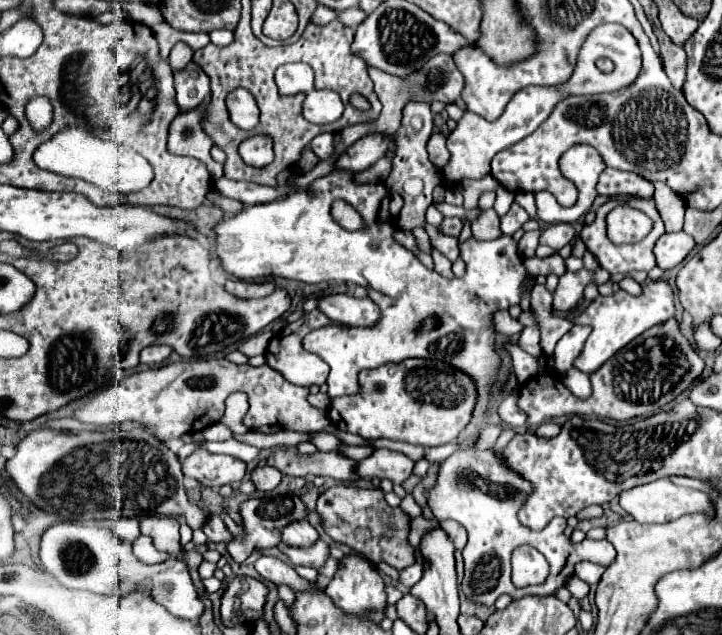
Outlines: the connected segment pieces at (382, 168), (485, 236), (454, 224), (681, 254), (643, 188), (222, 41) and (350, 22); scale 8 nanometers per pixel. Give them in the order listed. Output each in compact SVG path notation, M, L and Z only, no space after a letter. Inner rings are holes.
M385 157L385 159L379 159L375 165L371 165L369 169L357 173L353 179L357 183L381 183L389 177L391 173L391 161Z
M487 209L479 215L479 219L473 221L471 225L473 229L473 237L477 241L489 241L489 239L499 239L503 233L501 233L501 227L499 227L499 215L493 211L493 209Z
M445 217L439 231L447 233L447 235L453 235L453 237L459 237L461 229L463 229L463 221L459 217Z
M685 231L665 233L653 249L655 259L657 259L657 267L661 267L663 271L673 269L689 255L689 251L693 247L695 247L695 239L691 235L687 235Z
M605 169L597 183L599 195L629 195L629 197L651 197L653 195L653 183L627 171L617 169Z
M217 29L217 31L211 31L209 33L211 43L215 45L229 45L233 41L233 31L227 31L227 29Z
M345 9L345 11L341 11L341 13L337 15L337 19L339 19L343 25L353 27L353 29L355 29L365 17L367 17L367 15L365 15L361 9Z

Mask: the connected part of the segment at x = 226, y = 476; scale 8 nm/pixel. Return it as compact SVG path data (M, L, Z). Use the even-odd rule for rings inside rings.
M195 451L181 463L181 467L185 477L191 477L205 487L239 483L247 471L247 463L229 455L213 455L207 451Z

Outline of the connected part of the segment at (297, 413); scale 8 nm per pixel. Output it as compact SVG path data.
M229 359L211 361L175 361L159 369L145 369L123 377L119 383L105 387L97 393L89 393L83 401L77 401L75 419L89 425L115 425L123 421L135 421L153 433L161 443L181 439L187 433L201 431L207 425L221 421L225 411L225 399L229 393L243 391L249 397L249 411L243 417L247 429L283 425L295 431L321 431L329 425L327 411L315 409L307 403L307 387L297 387L285 381L267 363L261 367L237 365Z

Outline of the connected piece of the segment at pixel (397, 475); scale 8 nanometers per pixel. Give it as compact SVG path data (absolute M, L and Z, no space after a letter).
M377 449L371 457L357 463L359 477L363 479L391 479L395 485L401 485L413 473L413 461L405 453L397 453L391 449Z

